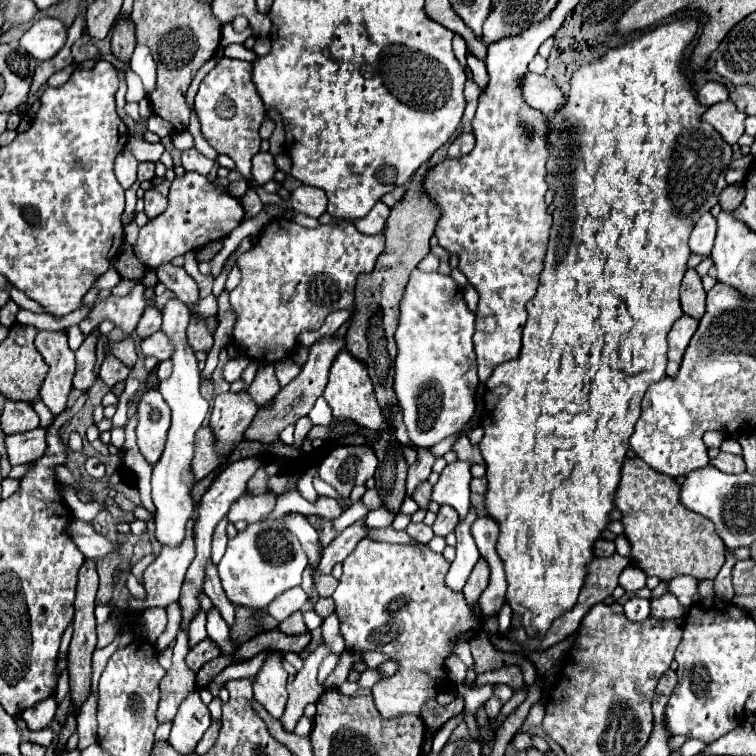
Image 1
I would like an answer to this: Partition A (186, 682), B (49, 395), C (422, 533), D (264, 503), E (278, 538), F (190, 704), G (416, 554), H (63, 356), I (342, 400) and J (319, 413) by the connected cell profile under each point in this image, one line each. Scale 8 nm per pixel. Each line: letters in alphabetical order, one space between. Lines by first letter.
A
B H
C
D
E
F
G
I
J

